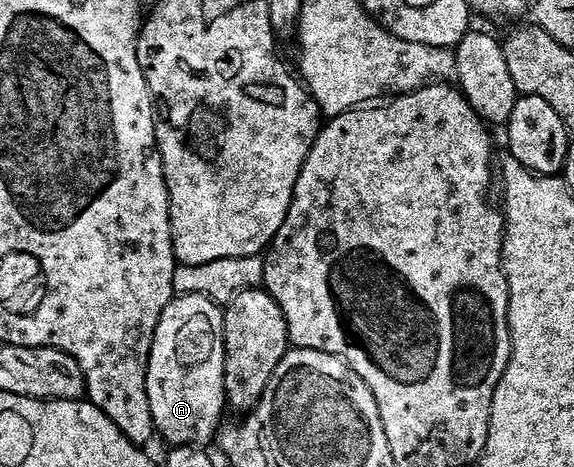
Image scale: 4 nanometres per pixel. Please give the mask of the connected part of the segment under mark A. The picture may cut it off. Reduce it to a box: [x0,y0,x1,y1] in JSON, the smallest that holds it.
[146,293,226,446]

